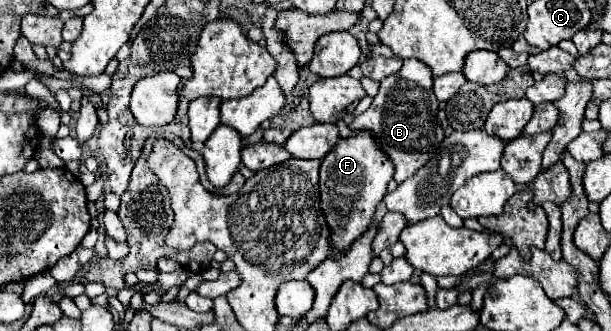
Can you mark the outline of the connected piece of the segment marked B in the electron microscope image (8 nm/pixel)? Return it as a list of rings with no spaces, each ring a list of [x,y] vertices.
[[[406,58],[402,60],[404,66],[398,70],[398,74],[388,76],[380,82],[380,90],[372,102],[372,106],[358,114],[354,122],[350,124],[352,132],[368,130],[380,144],[380,148],[386,152],[386,156],[394,164],[394,180],[402,184],[406,178],[410,178],[418,168],[422,168],[432,154],[438,150],[444,132],[438,124],[438,100],[432,92],[432,72],[422,64],[420,60]]]

